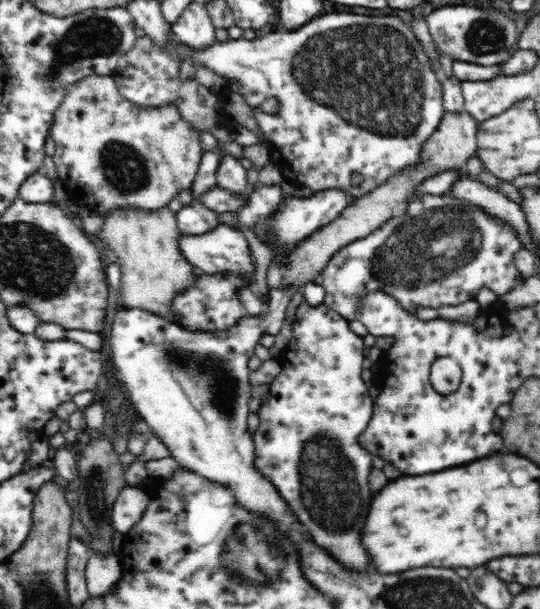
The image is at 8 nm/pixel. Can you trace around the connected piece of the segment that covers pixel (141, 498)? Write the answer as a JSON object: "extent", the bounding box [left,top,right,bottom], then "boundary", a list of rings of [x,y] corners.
{"extent":[111,487,150,534],"boundary":[[[126,487],[119,493],[114,501],[111,519],[116,531],[123,534],[133,529],[144,516],[147,505],[150,503],[148,496],[142,487]]]}

